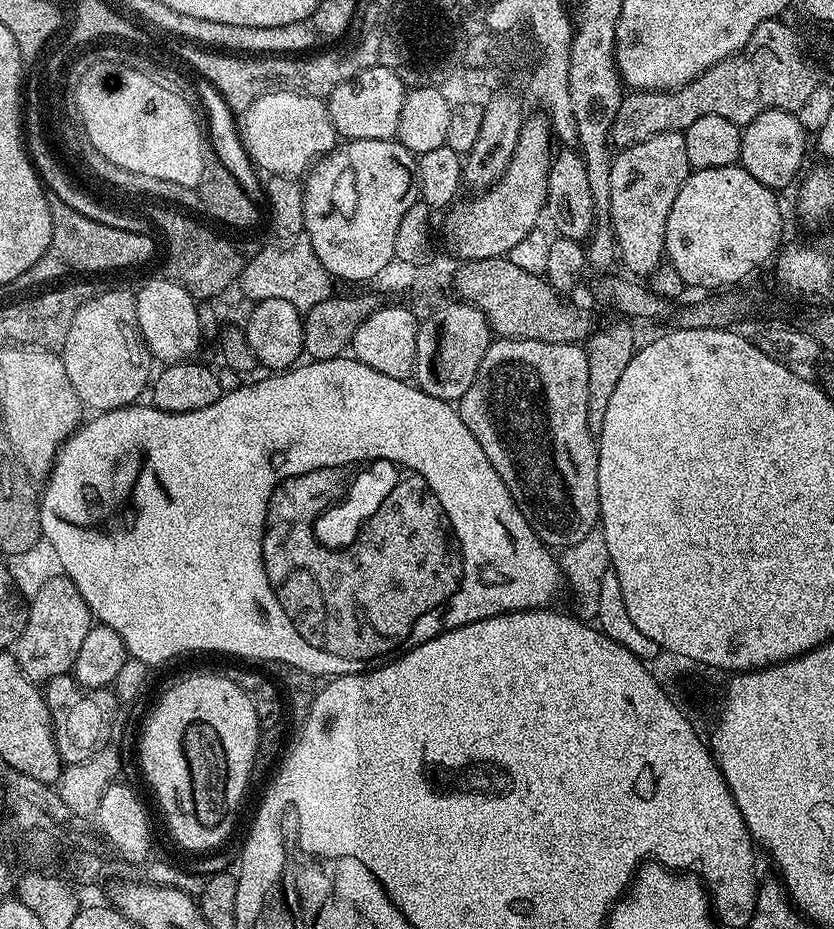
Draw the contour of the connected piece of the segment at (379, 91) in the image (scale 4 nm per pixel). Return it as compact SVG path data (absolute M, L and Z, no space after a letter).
M367 68L350 82L342 82L326 98L328 113L337 137L350 140L391 140L398 130L398 118L402 118L402 102L405 84L394 70Z

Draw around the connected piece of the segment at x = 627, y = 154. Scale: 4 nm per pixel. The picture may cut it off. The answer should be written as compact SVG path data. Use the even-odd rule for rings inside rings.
M659 132L615 153L610 170L610 214L616 235L618 260L636 278L648 278L665 259L666 222L678 190L688 181L683 132Z

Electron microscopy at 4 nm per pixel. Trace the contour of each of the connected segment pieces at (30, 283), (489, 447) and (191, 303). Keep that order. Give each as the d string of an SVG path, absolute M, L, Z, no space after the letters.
M51 191L48 192L48 205L52 219L50 246L42 258L30 266L30 270L20 275L21 286L32 288L35 284L56 280L67 272L112 272L115 268L136 268L139 264L146 263L155 252L157 255L157 241L155 244L147 231L131 232L94 221L86 214L74 210L73 206L68 206L63 195Z
M493 339L486 354L482 358L482 366L478 366L478 374L466 390L466 394L458 402L458 411L462 422L478 438L478 446L482 446L482 454L490 458L490 466L498 470L498 478L506 482L506 490L510 490L510 498L514 498L516 509L526 518L526 522L538 534L538 538L553 550L563 550L574 546L574 542L582 542L586 534L597 531L600 522L600 499L598 498L598 440L590 430L586 418L586 402L590 386L590 370L586 366L586 354L580 344L551 344L541 340L505 340Z
M149 279L144 289L136 292L138 326L146 346L160 362L188 362L202 345L197 301L186 289L169 279Z

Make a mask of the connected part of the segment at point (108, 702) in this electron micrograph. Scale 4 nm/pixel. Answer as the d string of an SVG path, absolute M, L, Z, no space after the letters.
M69 674L47 681L42 688L44 701L50 710L52 732L56 735L56 749L65 765L86 761L91 755L113 739L116 715L121 701L111 687L83 688L76 677Z

